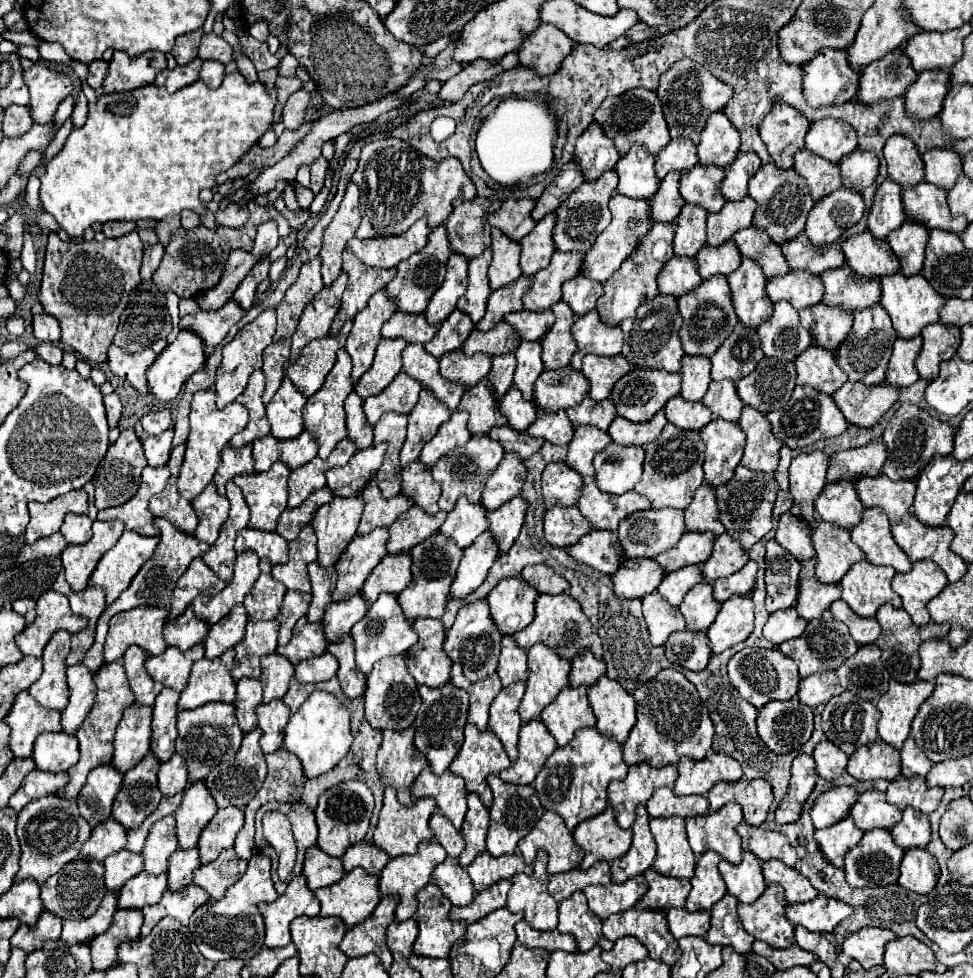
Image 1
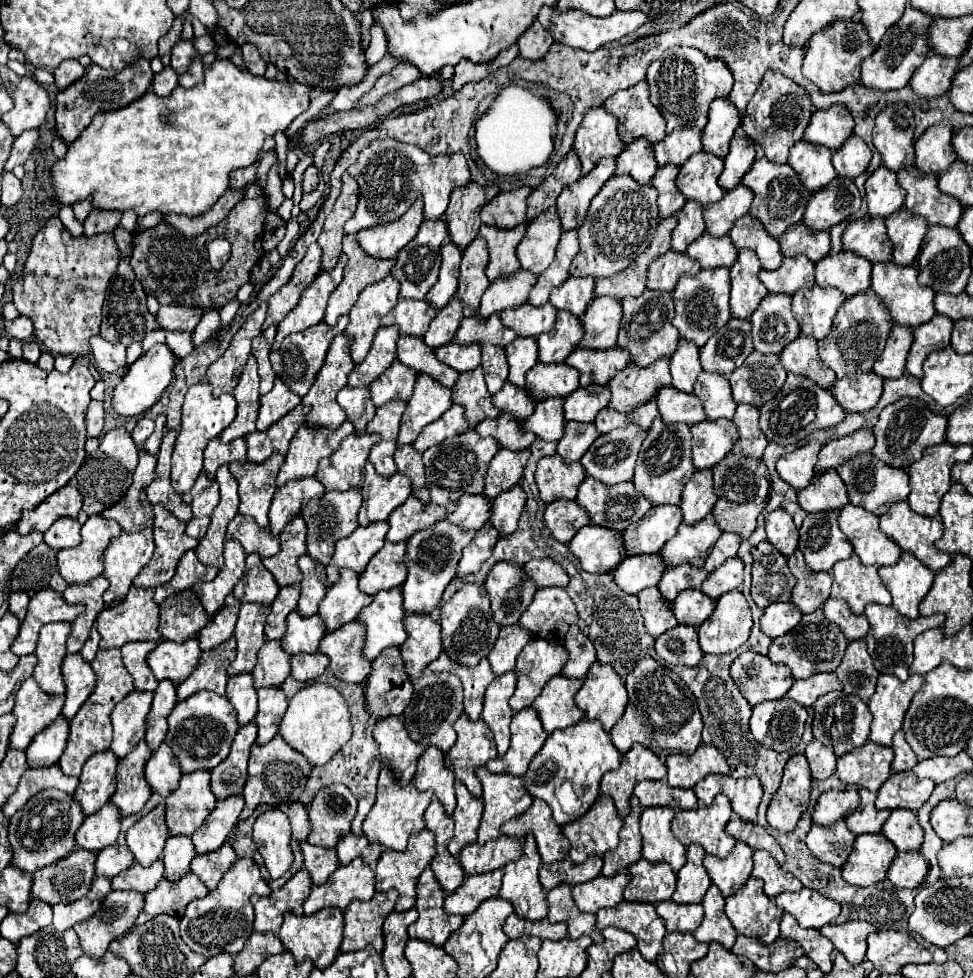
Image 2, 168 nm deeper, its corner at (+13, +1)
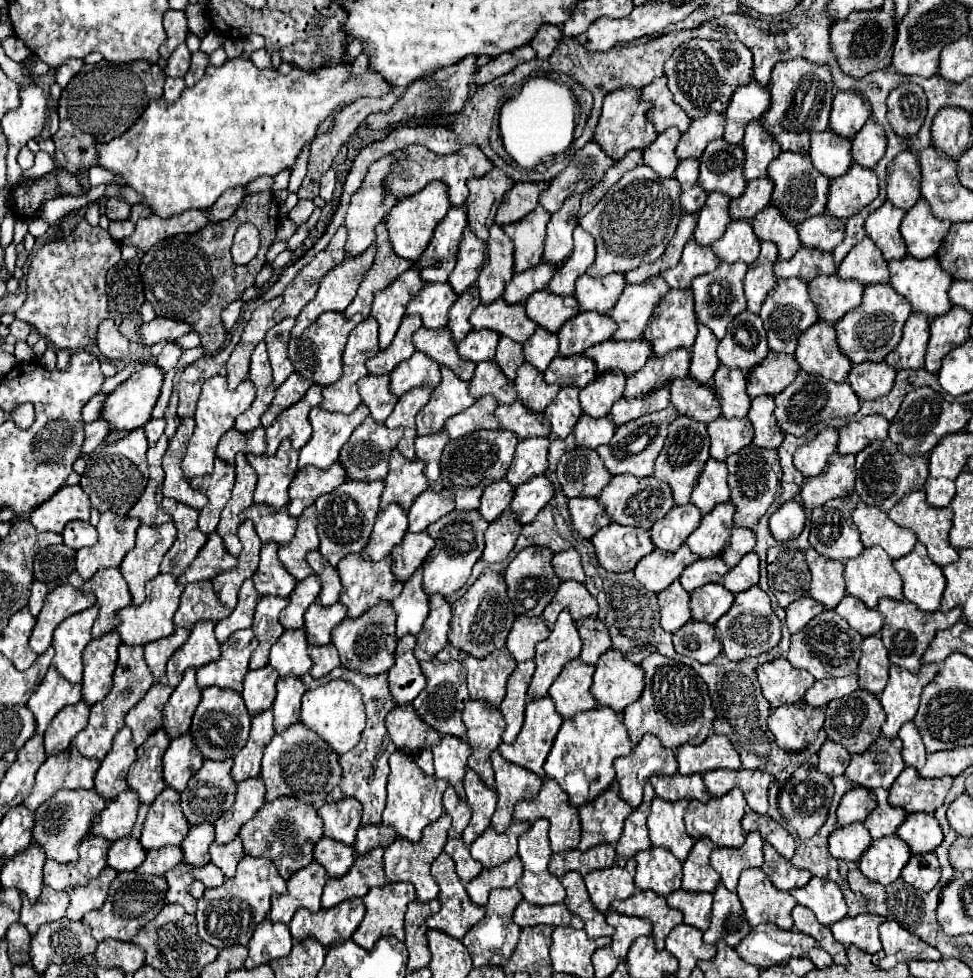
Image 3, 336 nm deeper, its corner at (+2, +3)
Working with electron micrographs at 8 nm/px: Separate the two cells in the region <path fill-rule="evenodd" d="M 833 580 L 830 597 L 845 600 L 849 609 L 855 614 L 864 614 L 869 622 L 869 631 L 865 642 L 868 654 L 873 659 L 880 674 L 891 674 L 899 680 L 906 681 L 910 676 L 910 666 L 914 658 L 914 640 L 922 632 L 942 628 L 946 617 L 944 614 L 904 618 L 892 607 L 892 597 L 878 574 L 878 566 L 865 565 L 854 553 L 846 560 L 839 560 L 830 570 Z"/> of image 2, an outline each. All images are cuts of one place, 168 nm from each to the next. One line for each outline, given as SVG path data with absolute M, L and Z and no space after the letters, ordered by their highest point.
M854 553L846 560L839 560L830 570L833 580L830 589L830 597L845 600L849 609L855 614L864 614L867 604L881 604L881 606L892 606L892 597L887 587L881 581L878 574L878 566L865 565Z
M874 603L865 606L864 615L870 625L865 642L875 668L880 674L891 674L902 681L906 681L910 676L910 666L914 658L914 640L917 635L931 629L942 628L946 620L944 614L940 613L926 617L918 616L915 619L904 618L892 606Z

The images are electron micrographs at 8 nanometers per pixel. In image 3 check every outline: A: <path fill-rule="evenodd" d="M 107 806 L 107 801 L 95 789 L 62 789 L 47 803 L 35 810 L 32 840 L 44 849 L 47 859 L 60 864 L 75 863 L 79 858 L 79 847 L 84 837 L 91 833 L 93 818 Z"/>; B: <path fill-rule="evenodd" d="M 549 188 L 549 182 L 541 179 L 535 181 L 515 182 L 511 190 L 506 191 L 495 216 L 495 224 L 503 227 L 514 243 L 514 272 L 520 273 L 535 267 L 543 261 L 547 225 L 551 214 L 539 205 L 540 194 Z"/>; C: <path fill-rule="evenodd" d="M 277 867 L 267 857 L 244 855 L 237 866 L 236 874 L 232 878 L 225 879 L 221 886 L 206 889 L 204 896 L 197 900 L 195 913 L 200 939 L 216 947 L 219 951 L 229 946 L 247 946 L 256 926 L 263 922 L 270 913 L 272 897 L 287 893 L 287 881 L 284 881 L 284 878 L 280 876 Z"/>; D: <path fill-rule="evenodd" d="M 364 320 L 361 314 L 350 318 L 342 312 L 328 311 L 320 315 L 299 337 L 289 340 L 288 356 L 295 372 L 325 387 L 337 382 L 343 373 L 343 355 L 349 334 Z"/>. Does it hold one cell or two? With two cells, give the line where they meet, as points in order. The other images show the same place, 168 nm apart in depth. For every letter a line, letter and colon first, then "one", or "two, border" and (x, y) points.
A: one
B: two, border (539, 205), (518, 221), (508, 223), (503, 227)
C: one
D: one

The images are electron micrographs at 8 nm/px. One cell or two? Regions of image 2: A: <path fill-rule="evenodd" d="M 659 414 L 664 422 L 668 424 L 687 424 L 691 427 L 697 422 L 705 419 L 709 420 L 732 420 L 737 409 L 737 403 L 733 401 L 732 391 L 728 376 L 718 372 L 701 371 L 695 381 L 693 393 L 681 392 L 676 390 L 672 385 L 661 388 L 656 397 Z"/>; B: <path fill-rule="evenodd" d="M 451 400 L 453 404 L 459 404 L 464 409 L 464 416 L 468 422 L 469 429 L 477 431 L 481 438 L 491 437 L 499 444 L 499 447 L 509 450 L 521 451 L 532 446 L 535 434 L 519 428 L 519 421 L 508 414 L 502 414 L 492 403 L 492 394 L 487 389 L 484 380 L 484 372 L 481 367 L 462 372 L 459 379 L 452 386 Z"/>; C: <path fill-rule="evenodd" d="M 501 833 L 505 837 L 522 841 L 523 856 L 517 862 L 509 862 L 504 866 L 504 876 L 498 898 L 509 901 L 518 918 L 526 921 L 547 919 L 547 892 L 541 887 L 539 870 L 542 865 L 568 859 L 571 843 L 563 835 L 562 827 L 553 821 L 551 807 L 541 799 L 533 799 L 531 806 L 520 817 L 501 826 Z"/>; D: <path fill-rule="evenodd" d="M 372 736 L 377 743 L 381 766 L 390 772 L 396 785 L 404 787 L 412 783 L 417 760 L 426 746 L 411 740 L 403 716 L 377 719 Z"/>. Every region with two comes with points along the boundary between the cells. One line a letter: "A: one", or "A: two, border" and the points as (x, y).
A: two, border (694, 393), (702, 406), (707, 418)
B: two, border (502, 414), (493, 418), (485, 418), (475, 429)
C: two, border (522, 840), (528, 832), (532, 835), (542, 864)
D: one

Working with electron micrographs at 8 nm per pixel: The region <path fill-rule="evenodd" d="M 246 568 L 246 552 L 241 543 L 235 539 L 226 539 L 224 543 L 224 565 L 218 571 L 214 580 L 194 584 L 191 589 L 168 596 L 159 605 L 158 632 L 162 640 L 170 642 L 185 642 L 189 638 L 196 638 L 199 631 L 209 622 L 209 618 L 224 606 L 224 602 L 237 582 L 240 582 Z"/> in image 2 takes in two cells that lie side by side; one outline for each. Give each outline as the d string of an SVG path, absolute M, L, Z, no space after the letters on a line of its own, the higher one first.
M226 539L224 543L224 565L214 580L194 584L191 591L209 617L224 606L224 602L237 582L240 582L246 568L246 552L235 539Z
M191 589L168 596L159 605L159 617L159 635L173 643L198 637L210 618Z

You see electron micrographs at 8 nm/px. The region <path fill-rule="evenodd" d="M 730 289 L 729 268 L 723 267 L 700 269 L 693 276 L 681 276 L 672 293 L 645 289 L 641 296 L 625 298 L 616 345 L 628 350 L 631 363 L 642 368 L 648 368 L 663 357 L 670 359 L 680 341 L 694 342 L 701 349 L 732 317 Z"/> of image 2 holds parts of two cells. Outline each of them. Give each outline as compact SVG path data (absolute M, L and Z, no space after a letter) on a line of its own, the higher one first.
M729 268L700 269L693 276L679 278L672 291L674 318L672 323L679 333L680 341L694 342L700 349L717 330L727 324L730 314L730 273Z
M645 289L641 296L628 297L622 301L622 318L620 320L617 346L628 350L631 363L648 368L657 359L671 358L680 342L677 328L673 326L674 302L672 293Z

